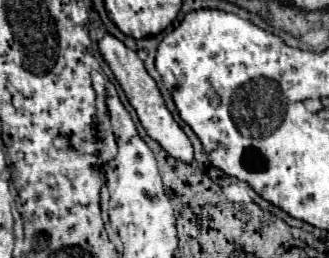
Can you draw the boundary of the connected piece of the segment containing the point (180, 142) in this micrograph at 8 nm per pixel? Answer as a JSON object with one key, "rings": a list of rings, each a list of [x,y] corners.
{"rings":[[[106,34],[102,40],[100,40],[100,52],[104,56],[104,60],[108,62],[110,70],[114,72],[118,84],[122,86],[126,98],[130,100],[132,108],[136,110],[138,118],[140,118],[140,124],[144,126],[144,130],[150,134],[150,138],[154,138],[170,156],[182,160],[182,162],[192,162],[194,160],[194,152],[192,152],[192,142],[190,138],[184,134],[184,130],[178,126],[178,122],[172,118],[170,110],[166,108],[166,102],[156,86],[156,82],[152,80],[152,76],[146,72],[144,68],[144,62],[136,56],[134,50],[126,48],[118,38]]]}

